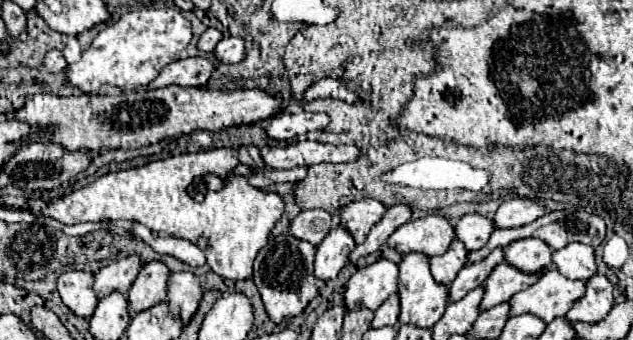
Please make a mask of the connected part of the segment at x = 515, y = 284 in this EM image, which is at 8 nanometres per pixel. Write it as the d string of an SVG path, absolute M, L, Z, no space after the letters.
M509 263L497 265L485 281L485 297L481 301L481 311L491 309L503 301L509 301L515 293L521 293L529 285L537 283L537 279L543 273L545 271L537 271L537 273L529 275L525 271L517 271L517 267L509 267Z

